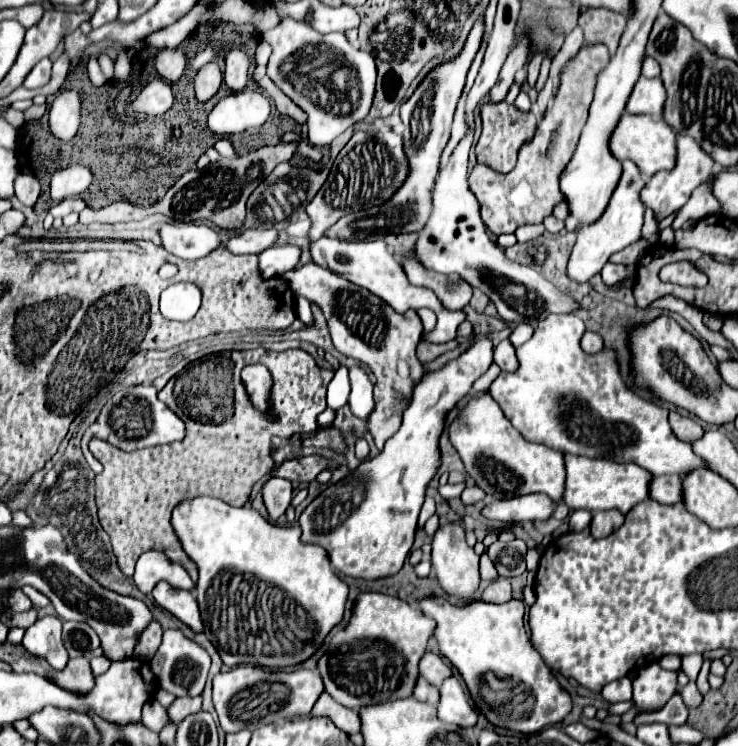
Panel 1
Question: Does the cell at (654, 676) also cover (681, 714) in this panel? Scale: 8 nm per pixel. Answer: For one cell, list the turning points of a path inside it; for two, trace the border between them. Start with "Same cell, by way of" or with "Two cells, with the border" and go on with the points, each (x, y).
Two cells, with the border (634, 722), (637, 716), (650, 715), (651, 712), (662, 710), (665, 704), (675, 694), (679, 693)

